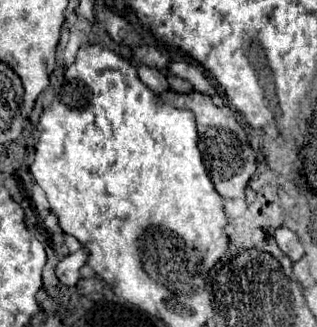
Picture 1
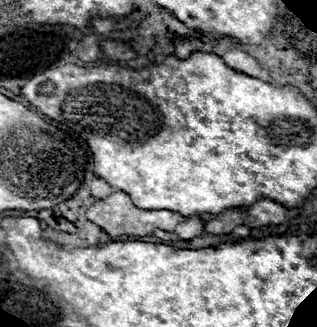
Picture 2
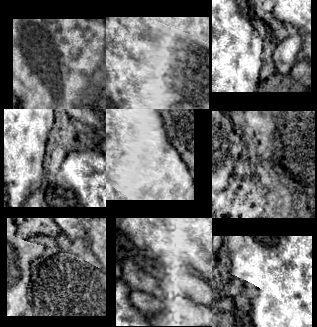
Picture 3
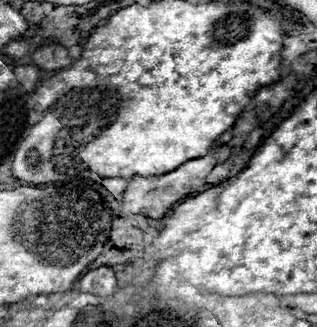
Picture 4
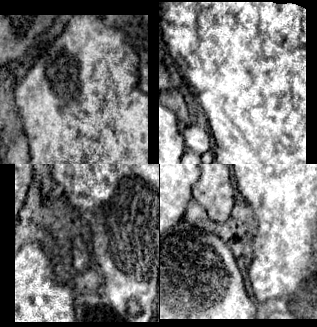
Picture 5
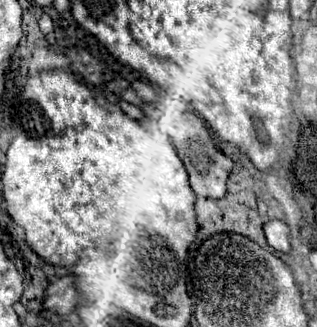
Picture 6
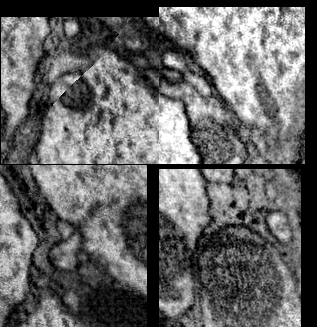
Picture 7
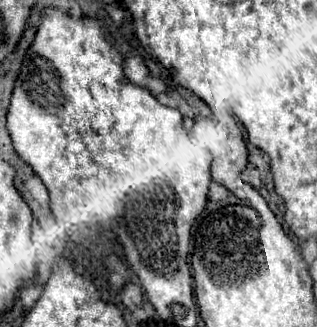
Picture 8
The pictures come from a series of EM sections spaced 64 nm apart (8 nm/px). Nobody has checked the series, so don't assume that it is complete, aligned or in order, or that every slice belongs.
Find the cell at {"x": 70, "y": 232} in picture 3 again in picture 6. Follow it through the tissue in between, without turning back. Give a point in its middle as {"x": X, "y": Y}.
{"x": 277, "y": 231}

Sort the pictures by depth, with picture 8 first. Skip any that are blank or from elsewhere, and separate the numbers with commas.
8, 5, 2, 4, 6, 7, 1, 3

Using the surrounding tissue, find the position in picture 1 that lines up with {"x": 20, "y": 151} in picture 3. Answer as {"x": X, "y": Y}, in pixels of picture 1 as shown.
{"x": 33, "y": 47}

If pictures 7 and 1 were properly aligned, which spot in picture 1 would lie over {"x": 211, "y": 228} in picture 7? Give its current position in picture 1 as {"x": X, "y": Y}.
{"x": 223, "y": 243}

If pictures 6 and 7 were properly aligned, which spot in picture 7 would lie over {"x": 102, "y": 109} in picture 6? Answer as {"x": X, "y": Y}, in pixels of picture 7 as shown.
{"x": 142, "y": 84}

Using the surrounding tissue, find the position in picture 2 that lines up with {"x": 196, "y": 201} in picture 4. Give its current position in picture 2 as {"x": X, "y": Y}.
{"x": 151, "y": 248}

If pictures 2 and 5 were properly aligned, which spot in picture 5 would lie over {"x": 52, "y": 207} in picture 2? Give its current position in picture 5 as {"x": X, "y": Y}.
{"x": 230, "y": 257}

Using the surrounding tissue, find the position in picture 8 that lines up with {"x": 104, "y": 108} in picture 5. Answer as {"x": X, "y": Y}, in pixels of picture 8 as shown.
{"x": 95, "y": 110}

